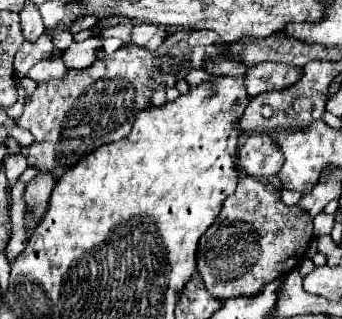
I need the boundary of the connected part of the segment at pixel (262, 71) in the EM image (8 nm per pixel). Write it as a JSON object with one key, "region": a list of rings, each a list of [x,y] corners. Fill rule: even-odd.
{"region":[[[261,62],[247,70],[245,86],[251,96],[259,96],[263,92],[291,88],[301,78],[301,74],[303,74],[303,68],[297,68],[297,66]]]}

